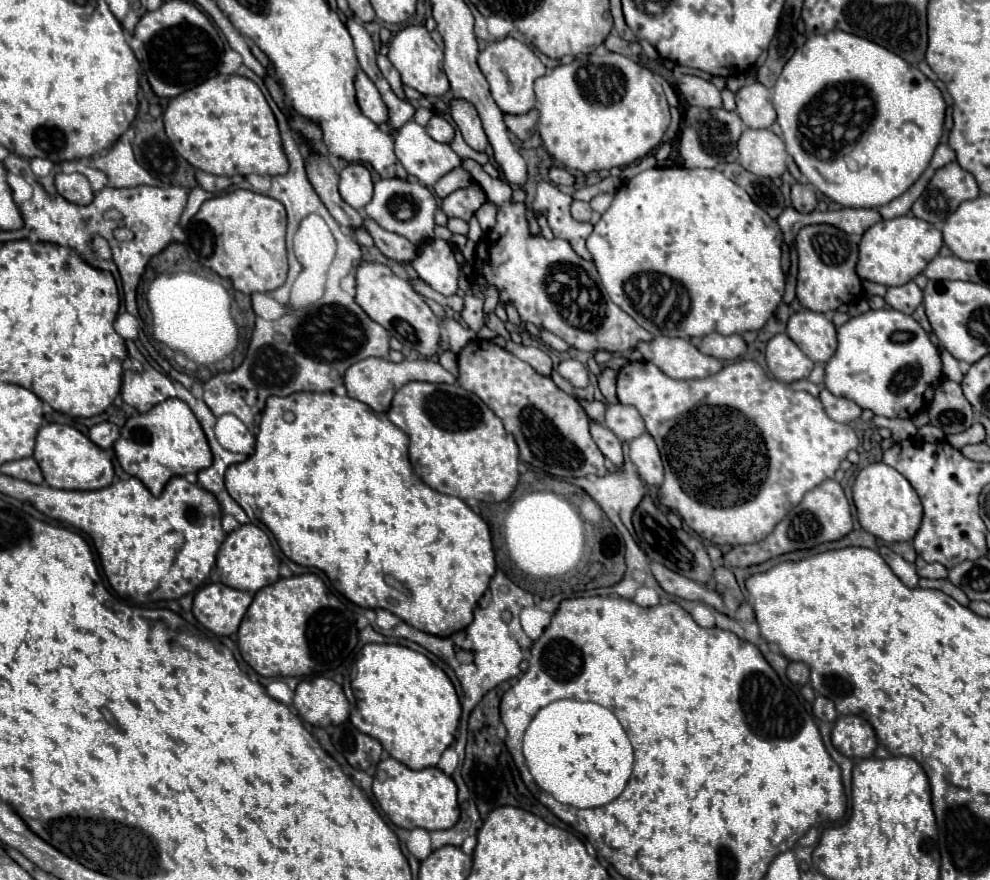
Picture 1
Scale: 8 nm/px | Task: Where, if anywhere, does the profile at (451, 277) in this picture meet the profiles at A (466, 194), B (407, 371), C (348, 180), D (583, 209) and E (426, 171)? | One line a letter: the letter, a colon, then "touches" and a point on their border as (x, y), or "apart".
A: apart
B: apart
C: apart
D: apart
E: apart

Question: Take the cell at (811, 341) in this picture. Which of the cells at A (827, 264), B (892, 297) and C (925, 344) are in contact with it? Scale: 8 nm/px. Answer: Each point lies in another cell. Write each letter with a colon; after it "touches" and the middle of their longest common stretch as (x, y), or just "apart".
A: touches (815, 311)
B: apart
C: touches (836, 346)

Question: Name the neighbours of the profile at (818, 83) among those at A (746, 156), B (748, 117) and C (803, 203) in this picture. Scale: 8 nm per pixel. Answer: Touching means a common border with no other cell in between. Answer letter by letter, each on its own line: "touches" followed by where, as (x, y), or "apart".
A: touches (785, 146)
B: touches (773, 105)
C: touches (812, 187)

